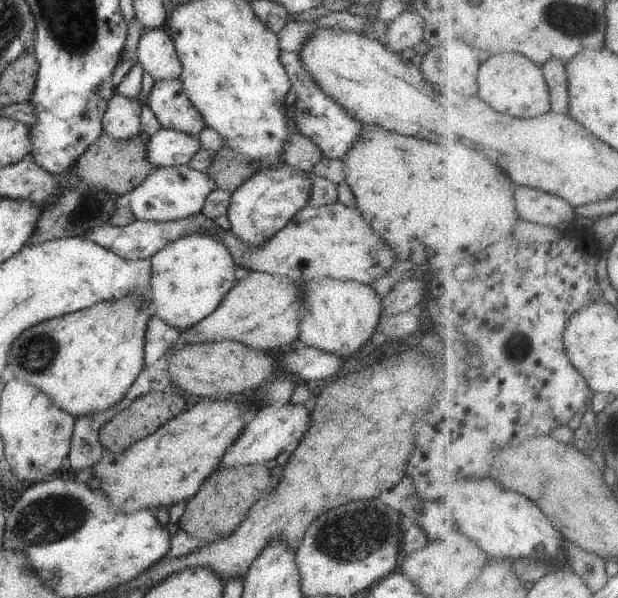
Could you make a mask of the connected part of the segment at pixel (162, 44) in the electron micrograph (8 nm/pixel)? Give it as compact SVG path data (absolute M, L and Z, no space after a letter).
M166 26L143 31L136 49L136 59L155 81L181 76L182 64Z

